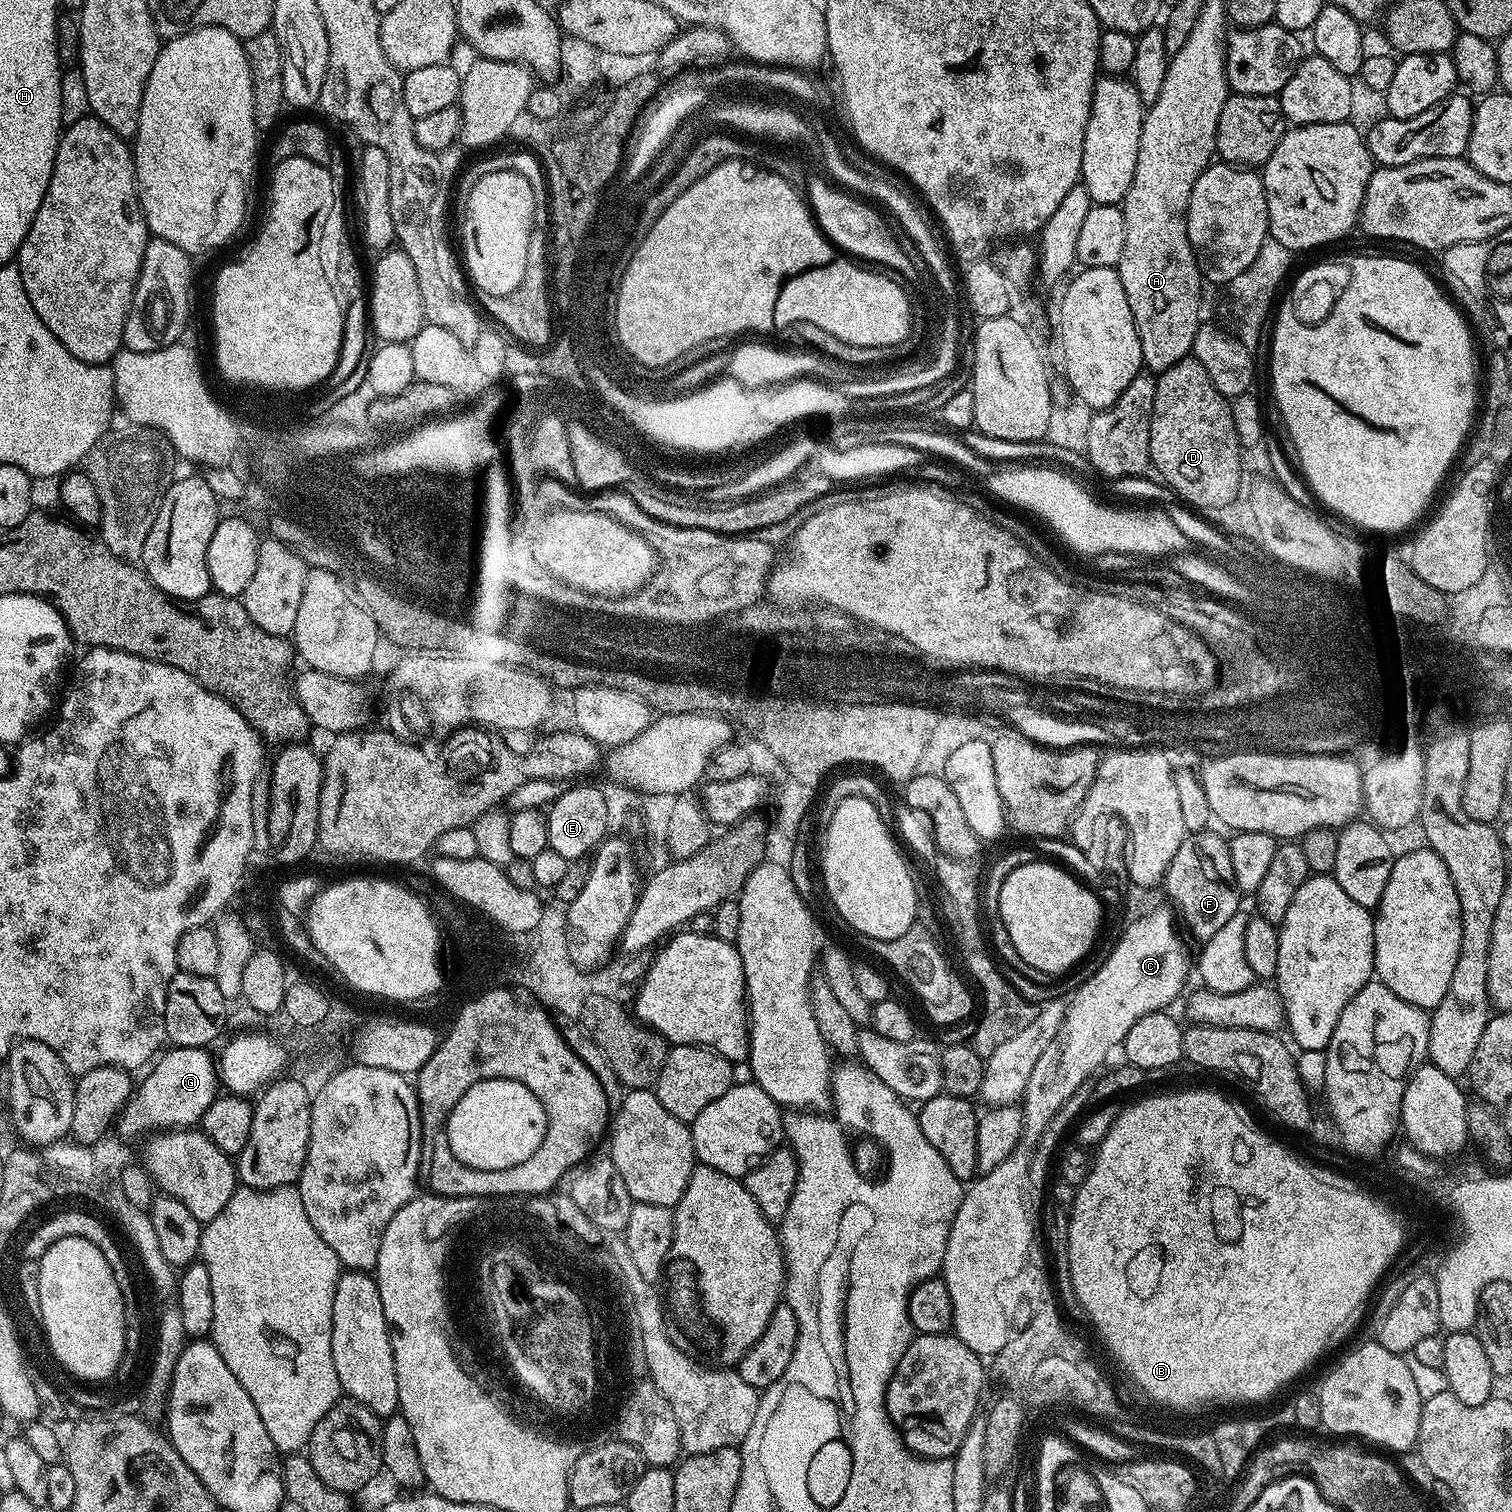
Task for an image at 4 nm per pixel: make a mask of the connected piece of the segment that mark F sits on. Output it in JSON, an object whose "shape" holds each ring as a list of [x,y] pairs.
{"shape":[[[1212,831],[1185,835],[1182,846],[1178,846],[1178,854],[1174,854],[1174,862],[1170,862],[1166,870],[1162,885],[1162,891],[1172,899],[1171,907],[1186,932],[1188,927],[1187,935],[1192,935],[1197,942],[1214,938],[1215,932],[1222,930],[1222,926],[1226,926],[1226,922],[1230,922],[1230,918],[1242,908],[1241,893],[1232,879],[1228,840]]]}

